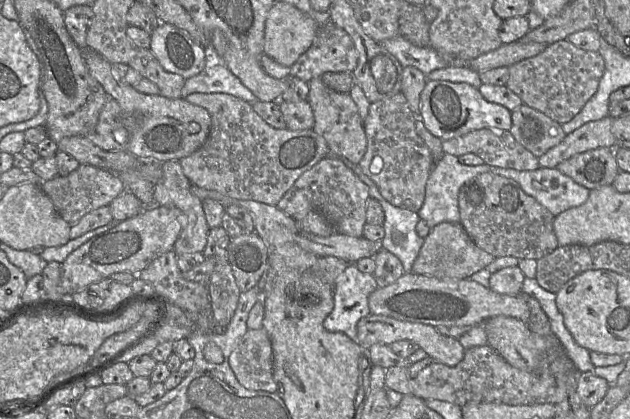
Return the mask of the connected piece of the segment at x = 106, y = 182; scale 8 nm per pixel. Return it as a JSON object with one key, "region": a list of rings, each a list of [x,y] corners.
{"region":[[[80,164],[66,176],[56,176],[43,182],[40,188],[51,199],[56,212],[71,226],[92,210],[109,206],[116,197],[126,191],[125,185],[116,174],[86,164]]]}

